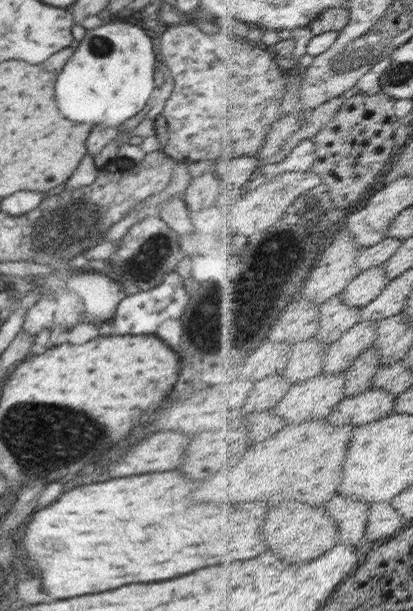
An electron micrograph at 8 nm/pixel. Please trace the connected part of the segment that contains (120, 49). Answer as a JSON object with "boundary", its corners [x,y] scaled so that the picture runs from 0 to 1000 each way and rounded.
{"boundary":[[[266,34],[245,39],[245,44],[208,49],[206,59],[191,67],[191,75],[153,110],[148,123],[138,126],[133,162],[157,191],[281,213],[283,205],[322,200],[337,182],[356,172],[356,165],[380,152],[385,142],[375,142],[373,129],[380,115],[370,70],[351,57],[346,46],[305,36]]]}

